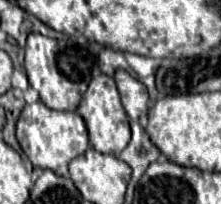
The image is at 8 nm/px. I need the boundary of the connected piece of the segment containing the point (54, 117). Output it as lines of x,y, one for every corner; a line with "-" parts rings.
42,101
26,105
22,109
16,125
16,137
34,167
50,169
62,177
68,177
68,163
88,149
88,131
84,119
78,113
48,109

